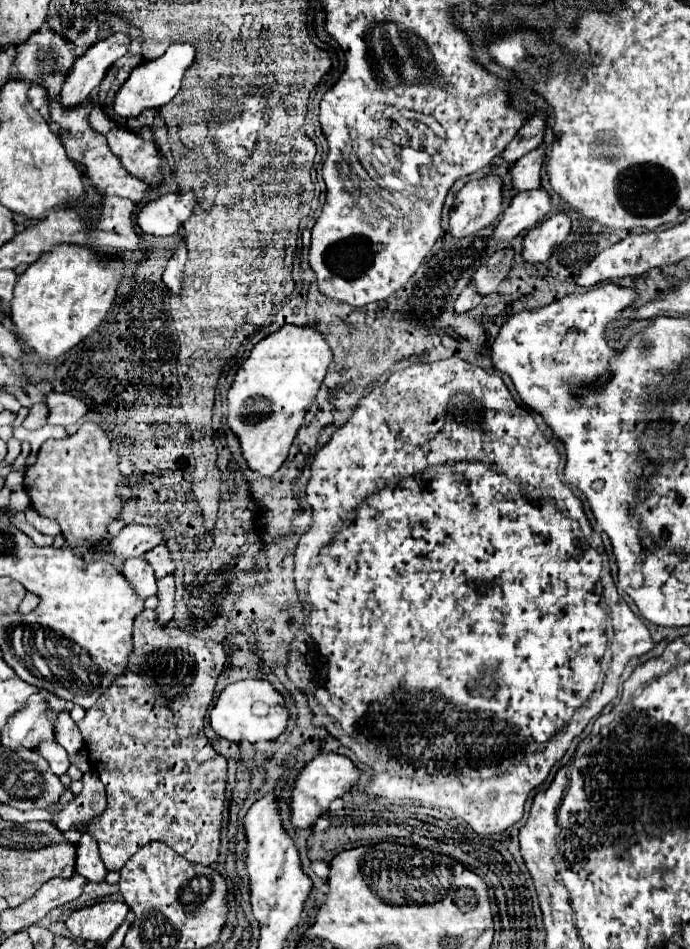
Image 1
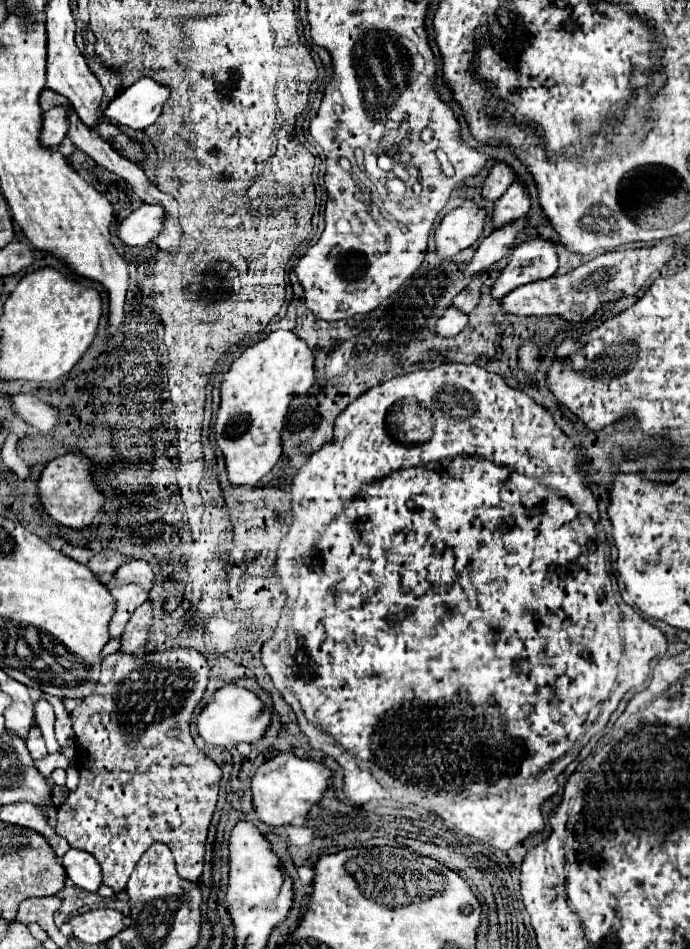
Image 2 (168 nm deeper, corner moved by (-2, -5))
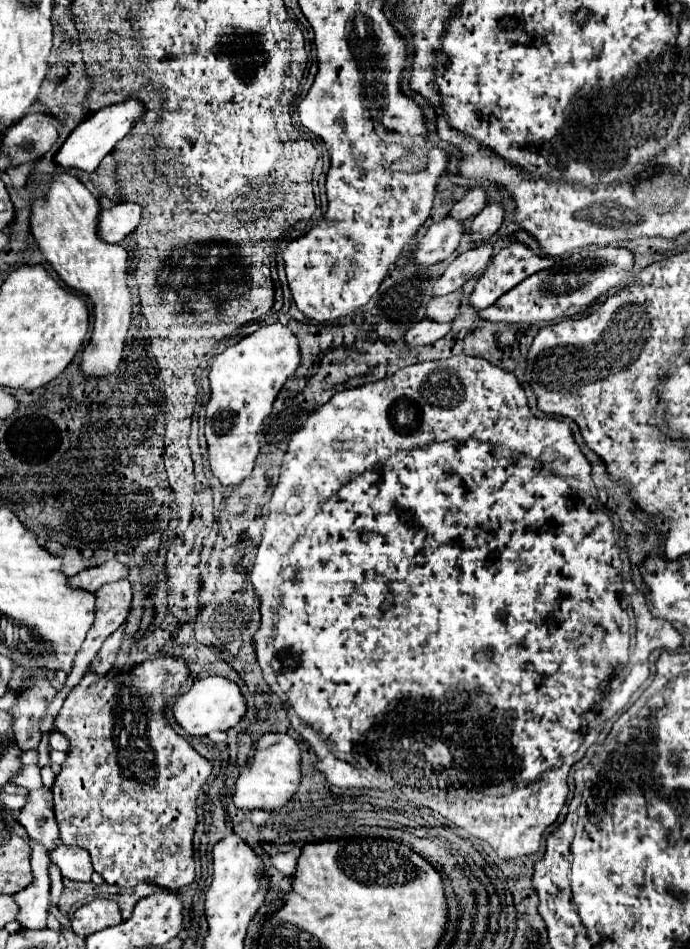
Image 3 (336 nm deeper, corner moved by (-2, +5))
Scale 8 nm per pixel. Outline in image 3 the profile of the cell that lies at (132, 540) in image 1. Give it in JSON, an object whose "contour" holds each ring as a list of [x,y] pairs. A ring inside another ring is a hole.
{"contour":[[[51,545],[49,551],[53,551],[53,553],[57,553],[57,555],[63,557],[63,567],[61,567],[61,569],[65,569],[65,575],[77,575],[77,573],[81,573],[83,569],[91,569],[91,567],[95,565],[93,559],[85,561],[83,555],[81,555],[81,551],[75,549],[75,547],[53,549],[53,545]]]}

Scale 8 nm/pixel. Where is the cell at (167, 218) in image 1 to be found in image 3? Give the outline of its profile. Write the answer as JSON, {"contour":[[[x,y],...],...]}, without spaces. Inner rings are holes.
{"contour":[[[125,201],[117,203],[111,209],[101,211],[99,233],[107,243],[119,243],[129,237],[141,221],[141,205]]]}

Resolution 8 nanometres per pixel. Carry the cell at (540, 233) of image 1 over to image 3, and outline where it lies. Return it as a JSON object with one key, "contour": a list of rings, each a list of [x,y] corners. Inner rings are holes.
{"contour":[[[513,241],[509,247],[501,249],[493,261],[489,263],[489,267],[485,269],[485,273],[481,275],[481,279],[477,281],[475,285],[475,291],[471,293],[471,305],[475,309],[485,309],[489,305],[493,305],[503,293],[507,293],[509,289],[513,289],[515,285],[519,285],[523,279],[527,279],[529,275],[537,273],[537,271],[543,271],[543,269],[551,269],[555,265],[553,257],[543,257],[543,255],[537,255],[533,249],[529,249],[525,243],[521,241]]]}

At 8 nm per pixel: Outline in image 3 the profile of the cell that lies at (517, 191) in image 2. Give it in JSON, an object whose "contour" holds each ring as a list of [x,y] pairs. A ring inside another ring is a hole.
{"contour":[[[499,201],[489,203],[475,219],[473,225],[469,227],[469,233],[475,241],[487,241],[491,239],[491,235],[501,227],[505,217],[505,207]]]}

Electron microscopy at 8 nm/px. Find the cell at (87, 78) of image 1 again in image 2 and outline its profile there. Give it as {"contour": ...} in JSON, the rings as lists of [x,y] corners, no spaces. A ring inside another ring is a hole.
{"contour":[[[55,107],[51,111],[43,113],[43,125],[41,125],[41,145],[47,149],[55,149],[61,139],[67,133],[67,117],[63,107]]]}

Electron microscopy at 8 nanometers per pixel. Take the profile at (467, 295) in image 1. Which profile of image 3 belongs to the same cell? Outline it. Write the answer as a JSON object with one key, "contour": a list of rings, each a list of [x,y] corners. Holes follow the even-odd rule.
{"contour":[[[423,319],[409,329],[407,341],[409,341],[409,345],[427,345],[427,343],[433,343],[433,341],[441,339],[443,335],[447,335],[449,329],[451,329],[451,323]]]}

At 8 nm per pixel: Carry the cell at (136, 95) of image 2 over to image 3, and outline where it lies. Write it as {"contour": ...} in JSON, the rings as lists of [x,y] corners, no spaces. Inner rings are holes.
{"contour":[[[129,97],[123,103],[115,103],[115,105],[109,105],[109,107],[103,107],[99,111],[91,113],[67,137],[67,141],[55,155],[55,161],[61,167],[77,167],[83,171],[95,171],[97,165],[101,163],[101,159],[115,147],[117,141],[121,141],[133,129],[137,119],[141,119],[145,113],[147,113],[147,109],[145,109],[143,101],[139,101],[137,97]]]}

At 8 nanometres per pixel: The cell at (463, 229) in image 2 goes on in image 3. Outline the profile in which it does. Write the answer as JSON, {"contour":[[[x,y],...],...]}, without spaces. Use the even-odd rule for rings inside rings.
{"contour":[[[447,215],[445,219],[433,223],[427,229],[425,237],[413,249],[411,259],[417,263],[423,263],[423,265],[433,265],[433,263],[445,261],[459,247],[463,233],[465,233],[465,225],[461,221],[457,221],[455,217]]]}

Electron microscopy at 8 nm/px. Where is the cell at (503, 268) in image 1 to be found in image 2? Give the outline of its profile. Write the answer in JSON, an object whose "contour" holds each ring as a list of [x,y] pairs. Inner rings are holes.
{"contour":[[[475,277],[457,297],[453,297],[451,307],[459,309],[463,313],[471,313],[475,309],[475,305],[477,305],[479,297],[481,297],[481,279]]]}

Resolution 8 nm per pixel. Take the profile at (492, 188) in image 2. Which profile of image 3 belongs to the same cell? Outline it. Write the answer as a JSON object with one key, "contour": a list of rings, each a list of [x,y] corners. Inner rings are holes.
{"contour":[[[473,187],[453,209],[451,215],[457,217],[459,221],[465,221],[473,215],[477,215],[487,203],[487,189],[485,187]]]}

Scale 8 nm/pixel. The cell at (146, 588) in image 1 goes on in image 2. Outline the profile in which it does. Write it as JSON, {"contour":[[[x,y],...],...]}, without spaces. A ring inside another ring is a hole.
{"contour":[[[131,583],[131,585],[111,589],[111,595],[113,595],[117,607],[115,607],[115,613],[109,621],[109,635],[115,639],[123,633],[123,629],[125,629],[129,617],[133,615],[133,611],[137,607],[141,607],[141,603],[147,601],[147,593],[139,585]]]}

